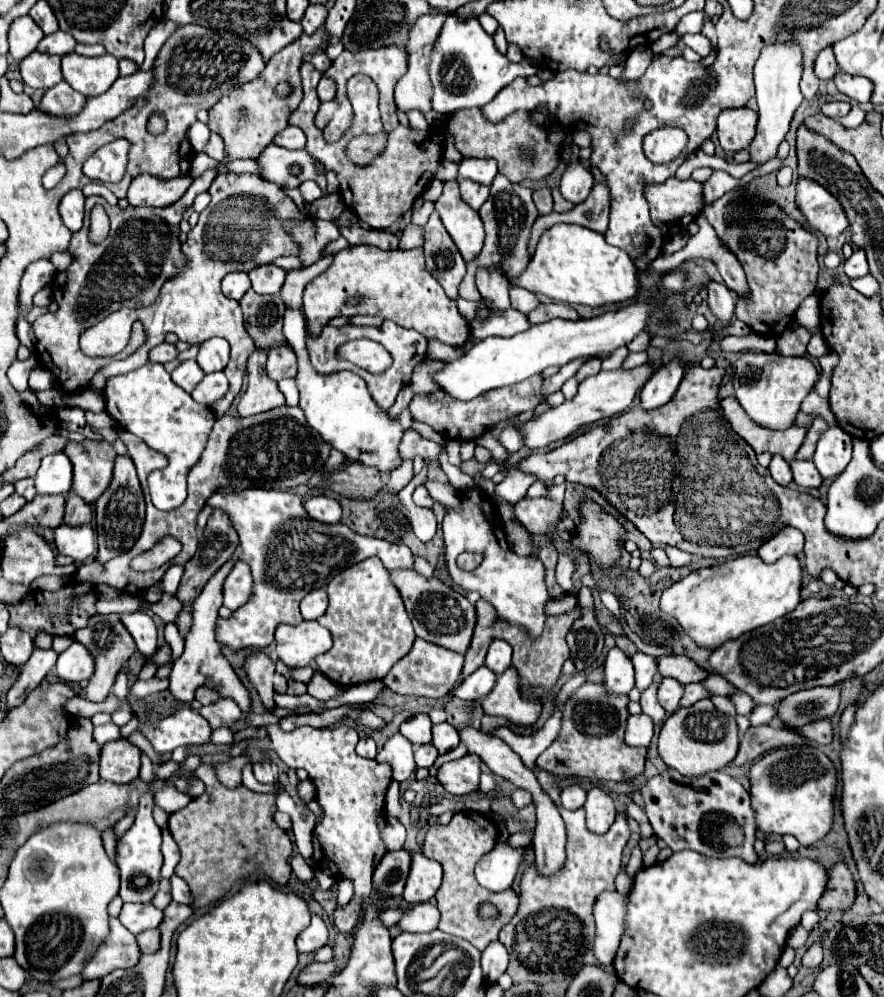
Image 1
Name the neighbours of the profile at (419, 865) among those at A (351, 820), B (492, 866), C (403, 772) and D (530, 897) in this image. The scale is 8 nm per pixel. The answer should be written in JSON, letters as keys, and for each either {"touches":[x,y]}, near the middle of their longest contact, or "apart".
{"A":"apart","B":"apart","C":"apart","D":"apart"}

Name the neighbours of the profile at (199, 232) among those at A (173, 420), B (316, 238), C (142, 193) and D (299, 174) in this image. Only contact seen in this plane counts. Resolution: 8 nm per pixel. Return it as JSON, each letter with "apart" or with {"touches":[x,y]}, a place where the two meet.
{"A":{"touches":[121,374]},"B":{"touches":[291,234]},"C":"apart","D":{"touches":[272,182]}}

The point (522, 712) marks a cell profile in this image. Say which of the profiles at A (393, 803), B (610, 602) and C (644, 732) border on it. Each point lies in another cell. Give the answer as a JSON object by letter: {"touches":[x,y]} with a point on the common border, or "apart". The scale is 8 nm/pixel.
{"A":"apart","B":"apart","C":"apart"}

